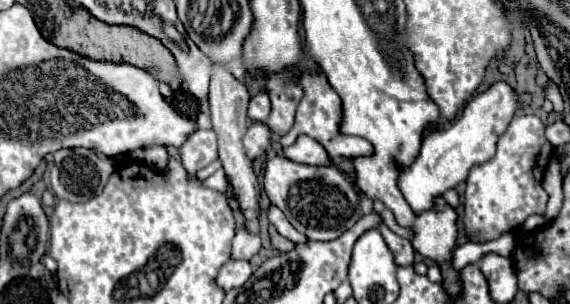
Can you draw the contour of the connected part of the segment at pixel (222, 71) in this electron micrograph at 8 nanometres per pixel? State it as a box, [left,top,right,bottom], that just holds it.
[209,64,259,234]

